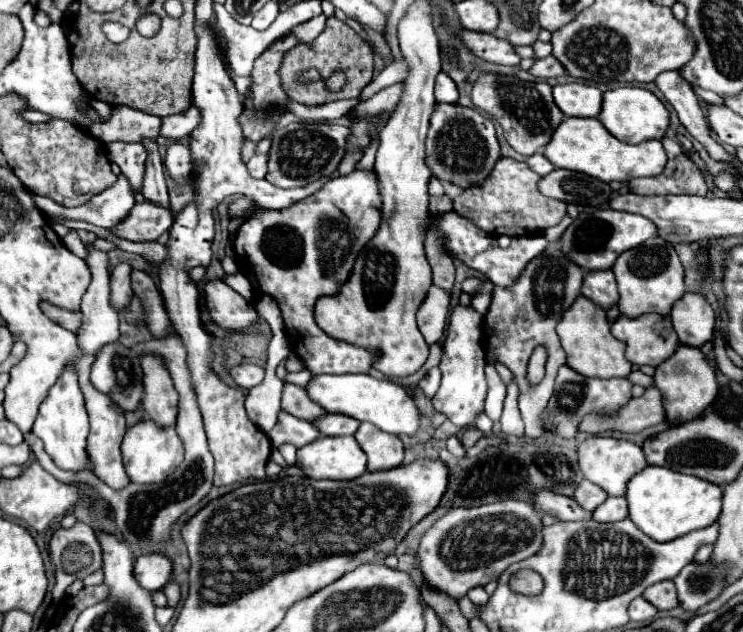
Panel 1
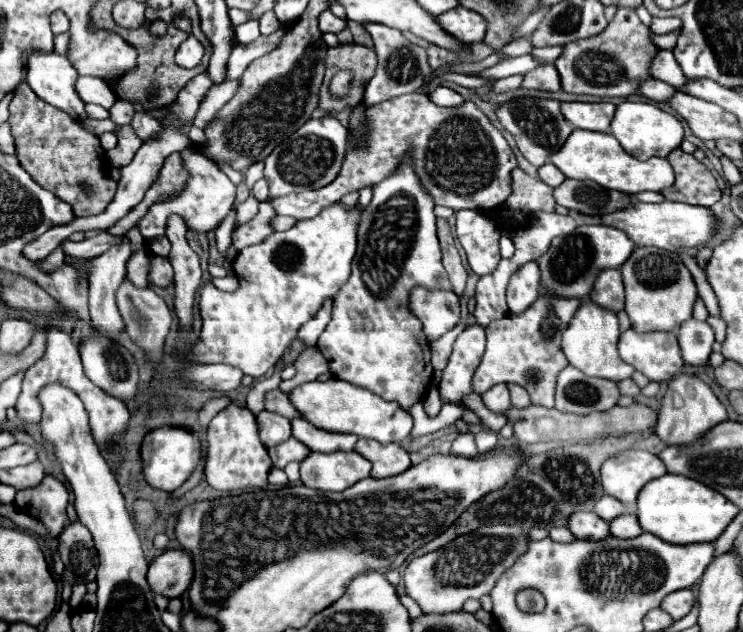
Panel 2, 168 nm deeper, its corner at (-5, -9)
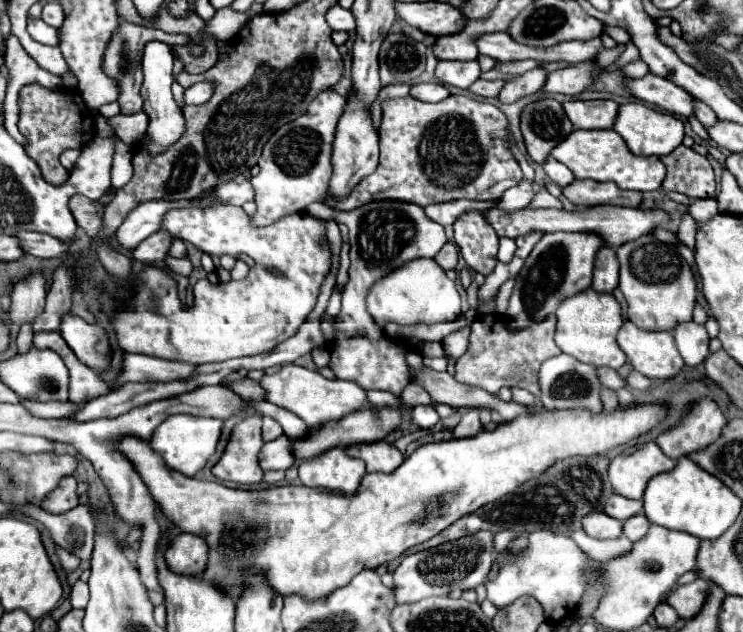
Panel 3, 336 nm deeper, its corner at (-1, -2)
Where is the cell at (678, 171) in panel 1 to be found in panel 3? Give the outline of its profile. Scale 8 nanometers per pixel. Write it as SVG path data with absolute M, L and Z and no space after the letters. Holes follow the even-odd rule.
M678 145L676 151L660 159L668 169L668 175L662 183L664 191L678 191L690 199L714 195L714 171L704 155L698 155L692 149Z

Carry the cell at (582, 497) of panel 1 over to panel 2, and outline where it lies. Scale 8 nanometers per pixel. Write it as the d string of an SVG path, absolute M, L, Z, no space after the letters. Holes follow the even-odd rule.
M604 496L604 498L602 498L598 504L596 504L594 512L596 512L596 514L602 518L602 520L606 520L606 522L612 522L614 518L618 518L618 516L622 516L622 514L636 512L636 508L630 508L630 506L622 504L620 500L612 498L612 496Z

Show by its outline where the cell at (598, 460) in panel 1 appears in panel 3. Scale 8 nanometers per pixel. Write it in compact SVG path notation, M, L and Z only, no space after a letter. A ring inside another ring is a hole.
M646 441L630 455L618 455L608 465L608 479L614 493L628 499L642 499L650 477L670 471L676 465L654 441Z

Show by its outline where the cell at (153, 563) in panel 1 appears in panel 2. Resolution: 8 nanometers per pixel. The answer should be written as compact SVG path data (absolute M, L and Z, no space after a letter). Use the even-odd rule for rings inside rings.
M184 548L164 550L148 568L148 582L154 592L168 598L182 596L194 578L192 554Z

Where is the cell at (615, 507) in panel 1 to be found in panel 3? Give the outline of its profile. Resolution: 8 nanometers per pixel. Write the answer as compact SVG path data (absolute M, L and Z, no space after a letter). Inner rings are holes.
M638 513L638 515L634 515L634 517L630 517L630 519L624 521L622 533L624 533L630 541L638 541L640 537L646 535L648 527L650 527L650 521L648 521L642 513Z

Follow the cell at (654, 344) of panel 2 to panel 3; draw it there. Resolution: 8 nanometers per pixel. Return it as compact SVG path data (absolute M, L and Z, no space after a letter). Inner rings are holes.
M626 321L618 331L618 345L632 367L648 379L668 379L684 367L670 331L642 331Z

